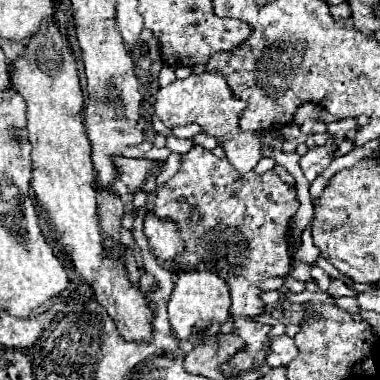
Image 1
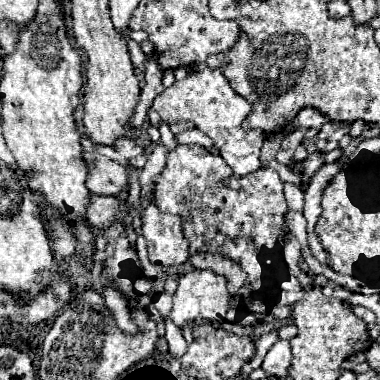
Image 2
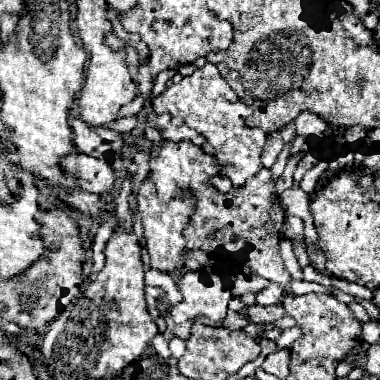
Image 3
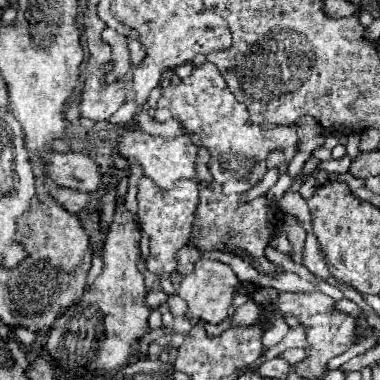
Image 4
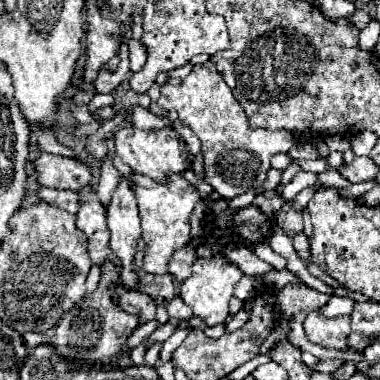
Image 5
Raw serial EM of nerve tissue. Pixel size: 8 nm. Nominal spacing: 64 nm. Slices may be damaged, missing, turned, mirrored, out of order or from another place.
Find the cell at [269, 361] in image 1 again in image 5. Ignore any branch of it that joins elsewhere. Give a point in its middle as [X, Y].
[273, 376]

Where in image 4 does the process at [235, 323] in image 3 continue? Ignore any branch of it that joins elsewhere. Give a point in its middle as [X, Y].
[212, 330]

